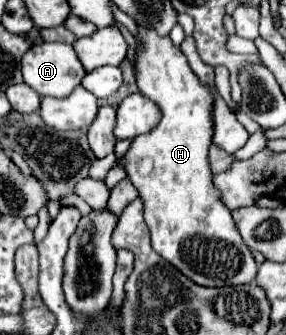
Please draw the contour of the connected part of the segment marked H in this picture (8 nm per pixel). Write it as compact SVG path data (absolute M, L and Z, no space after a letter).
M137 27L137 35L139 35L139 43L135 45L137 85L143 95L147 95L161 107L163 117L153 131L133 139L133 147L125 153L125 157L119 157L117 163L125 169L127 177L131 179L131 183L137 187L139 195L145 201L145 221L151 229L151 245L163 259L167 259L175 269L179 269L185 277L189 277L197 285L223 287L223 285L251 283L255 281L257 275L255 259L249 247L243 243L239 231L235 229L231 213L229 209L225 209L225 203L221 201L221 193L217 193L217 187L213 185L213 173L207 157L209 147L213 143L211 141L213 93L189 69L185 55L181 55L181 49L173 45L169 37L161 37L157 35L157 31L149 27Z

